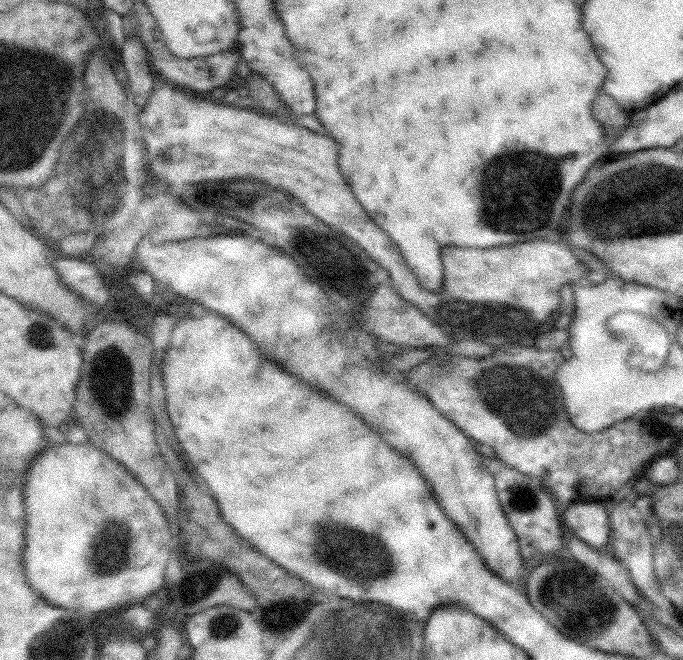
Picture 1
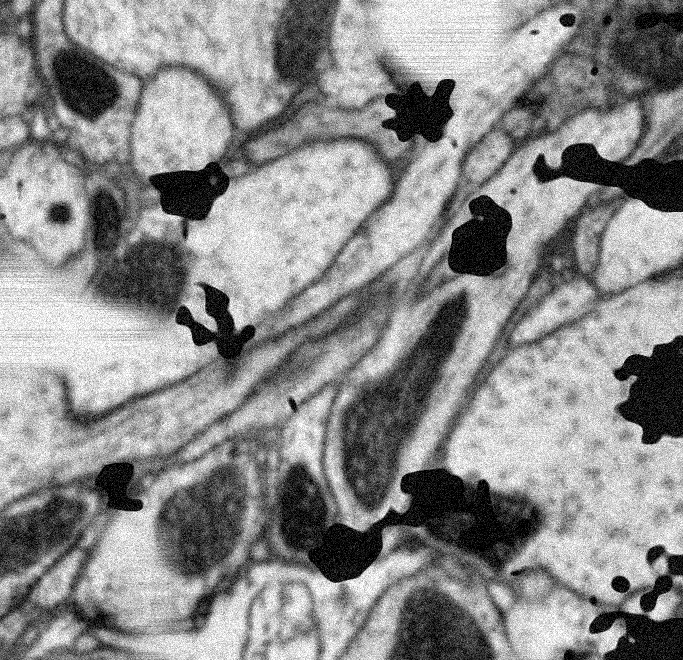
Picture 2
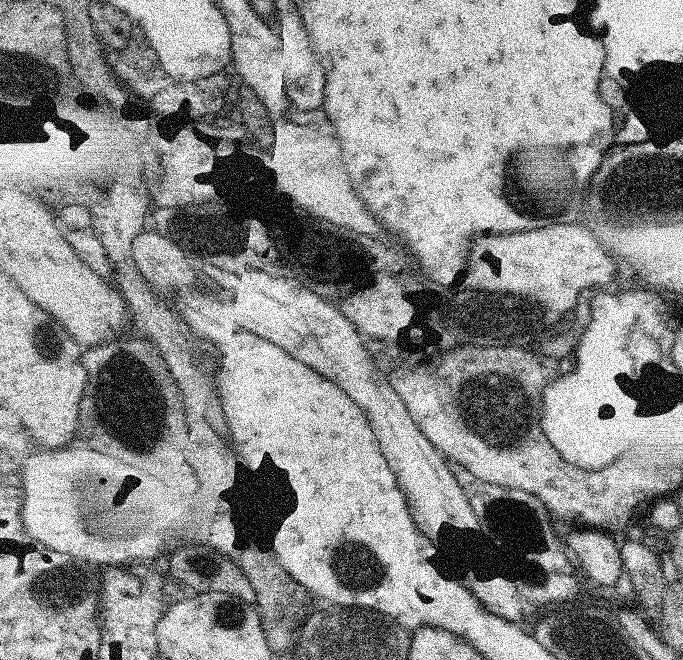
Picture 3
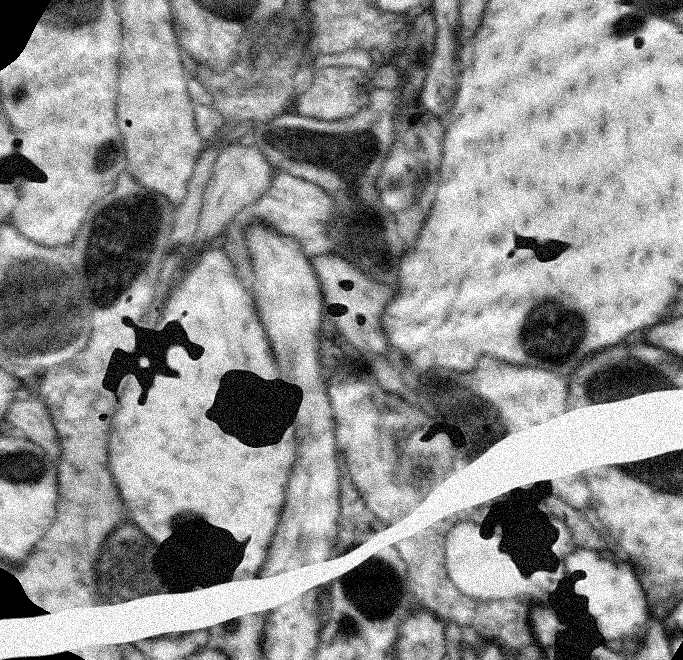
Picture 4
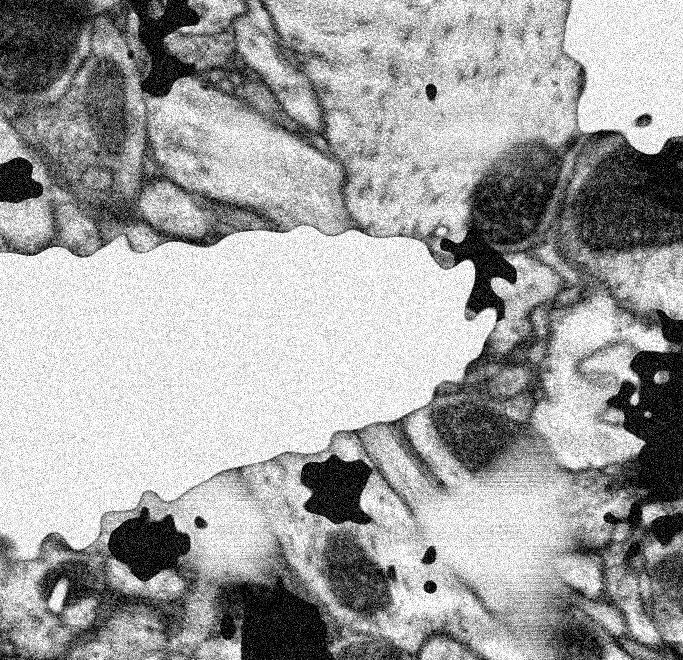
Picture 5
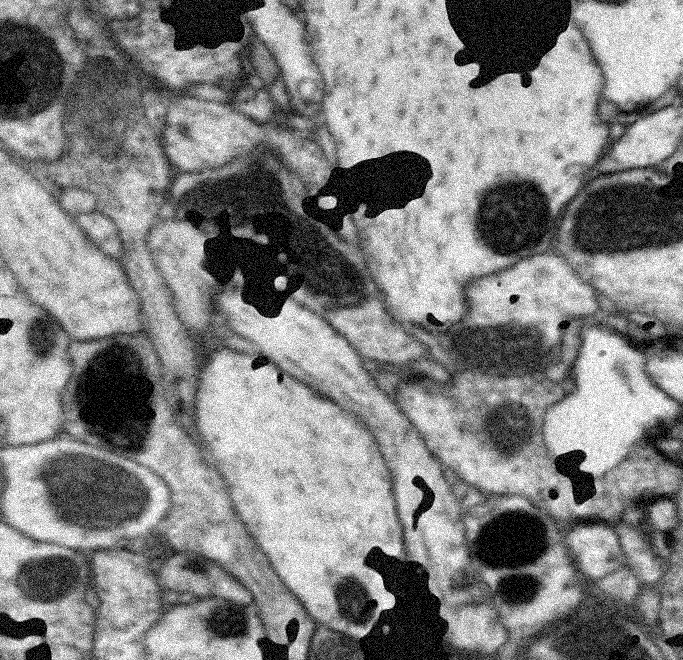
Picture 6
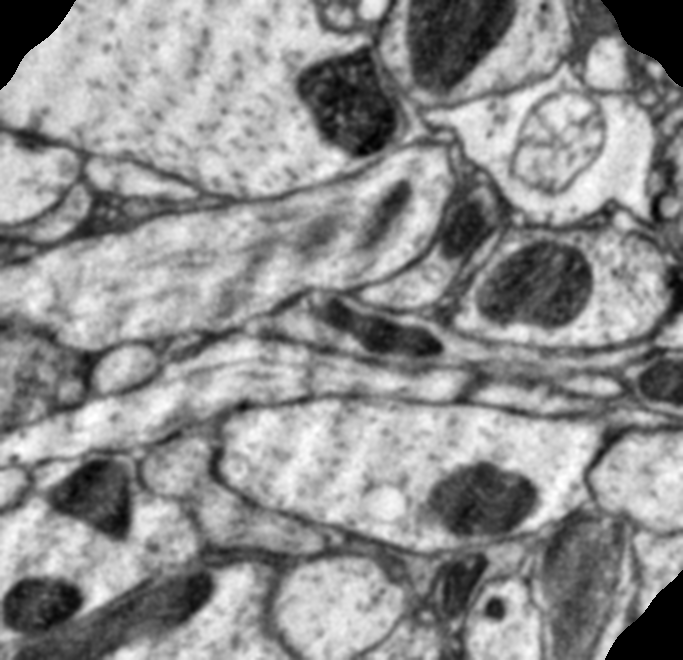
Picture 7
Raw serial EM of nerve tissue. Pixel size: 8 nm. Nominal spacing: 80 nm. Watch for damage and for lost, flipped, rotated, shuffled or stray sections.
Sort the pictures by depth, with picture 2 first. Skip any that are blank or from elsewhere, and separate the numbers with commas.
2, 7, 5, 1, 3, 6, 4

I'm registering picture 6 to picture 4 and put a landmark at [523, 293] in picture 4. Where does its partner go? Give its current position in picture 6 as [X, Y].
[463, 213]

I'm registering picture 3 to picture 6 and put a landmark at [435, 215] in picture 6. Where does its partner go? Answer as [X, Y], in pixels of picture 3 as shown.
[460, 182]

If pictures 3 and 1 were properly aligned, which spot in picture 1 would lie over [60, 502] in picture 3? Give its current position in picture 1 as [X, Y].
[52, 533]

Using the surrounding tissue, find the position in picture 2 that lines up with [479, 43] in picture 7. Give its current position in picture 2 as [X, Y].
[405, 651]

